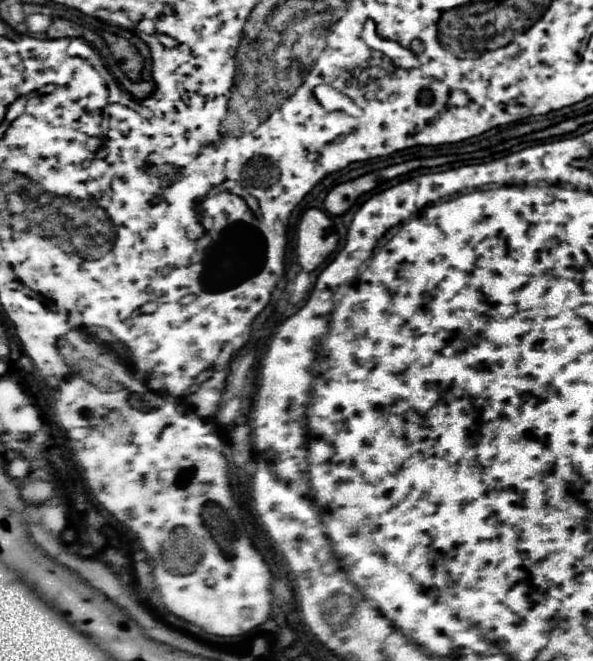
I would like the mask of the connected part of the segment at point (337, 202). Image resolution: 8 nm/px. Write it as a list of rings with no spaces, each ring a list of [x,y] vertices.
[[[375,172],[359,176],[351,182],[339,184],[327,194],[327,198],[323,202],[324,209],[329,215],[341,216],[355,204],[355,200],[361,194],[371,192],[375,186],[377,186],[377,174]]]

